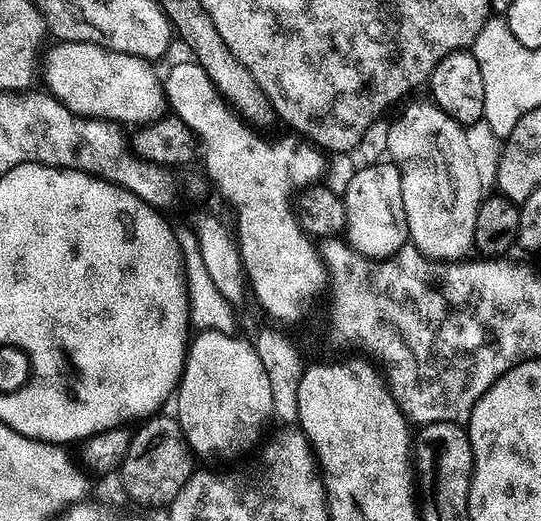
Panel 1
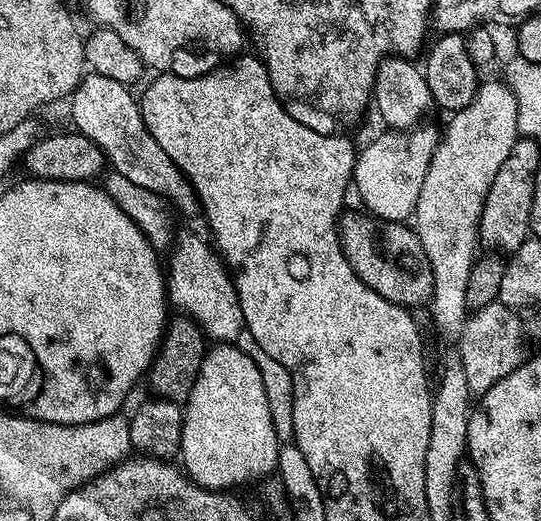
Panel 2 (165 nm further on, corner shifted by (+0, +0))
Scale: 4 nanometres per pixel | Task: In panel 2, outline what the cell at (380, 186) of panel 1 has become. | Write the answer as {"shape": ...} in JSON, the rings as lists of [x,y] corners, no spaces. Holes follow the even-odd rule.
{"shape":[[[417,126],[411,130],[384,130],[381,136],[374,137],[365,148],[359,149],[354,183],[358,186],[358,193],[361,195],[361,205],[373,217],[384,222],[404,222],[415,213],[416,203],[422,194],[422,182],[426,178],[426,170],[432,161],[438,139],[437,129],[435,132],[432,128],[424,127]]]}

